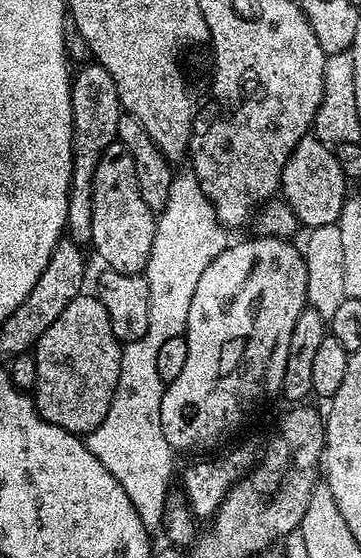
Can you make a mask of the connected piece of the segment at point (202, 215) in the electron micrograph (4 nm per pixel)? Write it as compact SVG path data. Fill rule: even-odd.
M191 171L178 172L171 183L171 195L167 195L167 207L156 214L157 226L155 239L151 243L151 255L145 264L143 276L147 279L147 291L151 291L151 316L147 318L147 335L143 339L128 342L121 350L119 363L119 383L115 387L115 395L111 399L111 407L107 407L107 415L95 431L85 438L85 446L119 479L119 487L127 491L127 499L139 511L139 519L143 519L145 528L157 531L162 528L164 505L171 494L169 480L173 477L173 457L175 451L167 443L163 435L161 422L161 404L165 394L166 382L159 379L158 356L159 347L167 343L167 339L175 339L184 334L187 327L187 311L191 311L191 299L195 295L195 283L199 283L199 275L207 271L211 259L215 259L224 249L228 249L231 238L228 237L226 226L217 218L211 199L203 191L197 177Z

